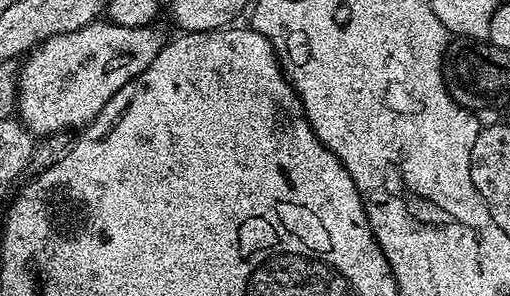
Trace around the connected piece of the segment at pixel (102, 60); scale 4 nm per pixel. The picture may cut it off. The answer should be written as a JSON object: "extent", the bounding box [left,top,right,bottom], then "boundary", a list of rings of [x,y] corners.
{"extent":[18,19,164,135],"boundary":[[[99,19],[34,46],[18,69],[18,121],[34,135],[78,131],[89,125],[120,87],[156,59],[164,44],[156,30],[149,25],[120,27]]]}

